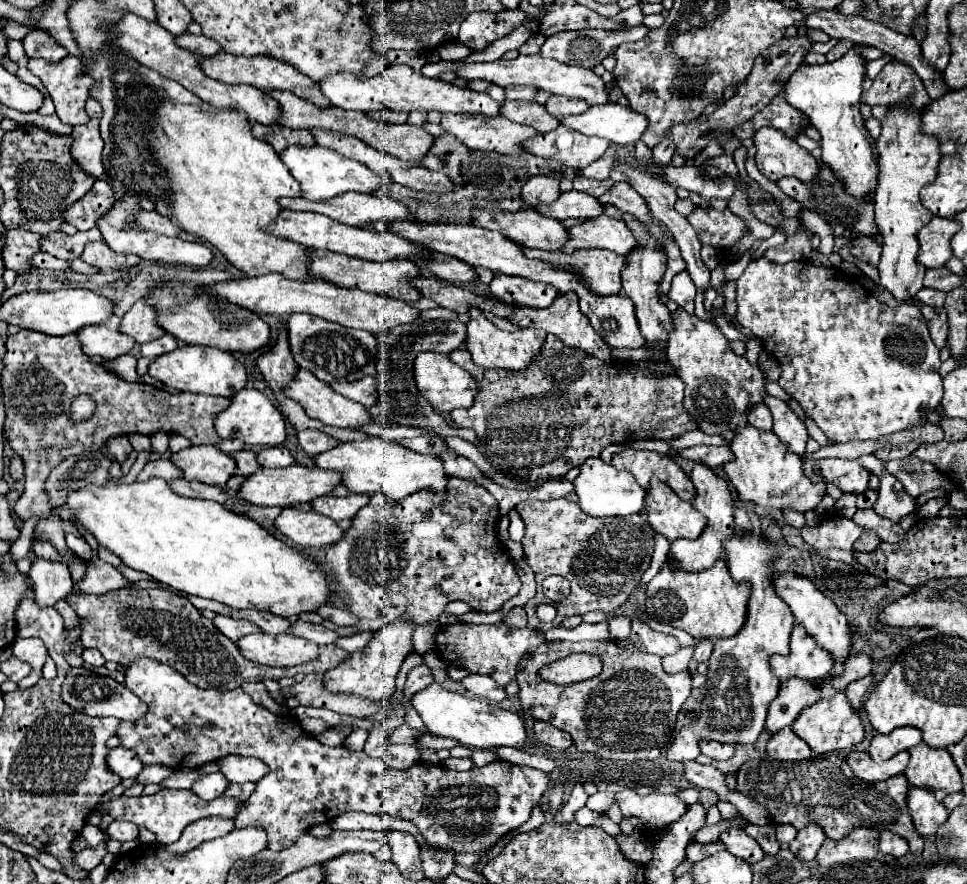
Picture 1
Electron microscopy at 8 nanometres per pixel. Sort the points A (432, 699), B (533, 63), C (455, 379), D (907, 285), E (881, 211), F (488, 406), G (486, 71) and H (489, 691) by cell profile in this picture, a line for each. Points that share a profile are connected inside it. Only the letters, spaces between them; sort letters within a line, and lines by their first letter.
A
B G
C
D E
F
H

